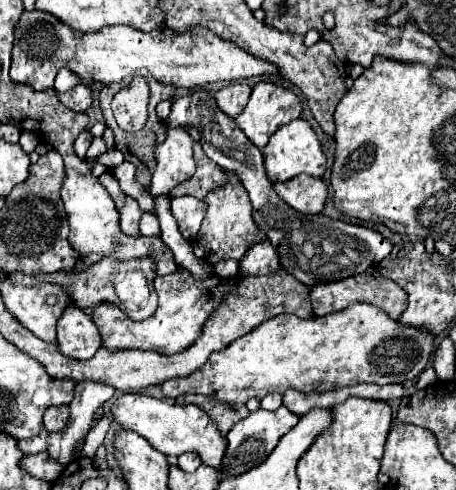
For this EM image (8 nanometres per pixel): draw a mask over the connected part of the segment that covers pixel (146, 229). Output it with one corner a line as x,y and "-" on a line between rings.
145,212
143,216
141,216
141,224
139,224
139,230
141,230
141,234
143,236
159,236
159,220
157,220
157,216
155,214
149,214
149,212

